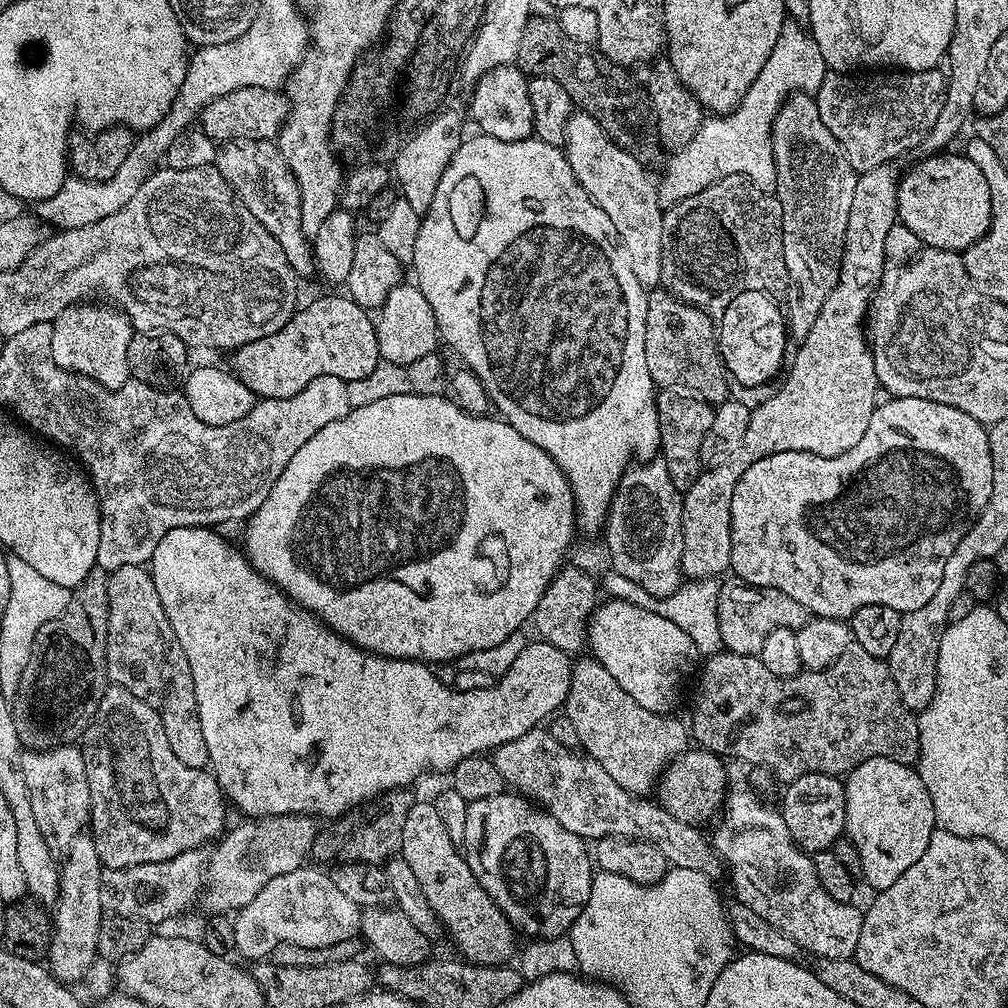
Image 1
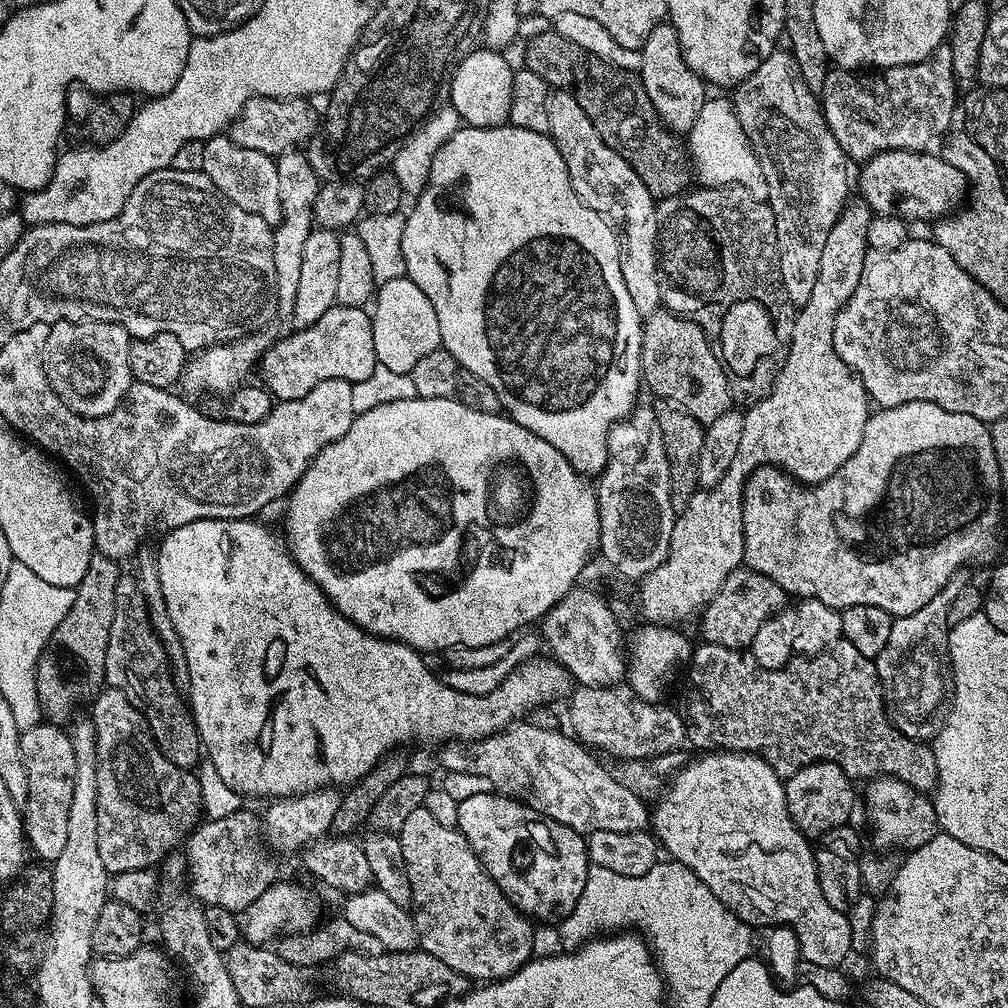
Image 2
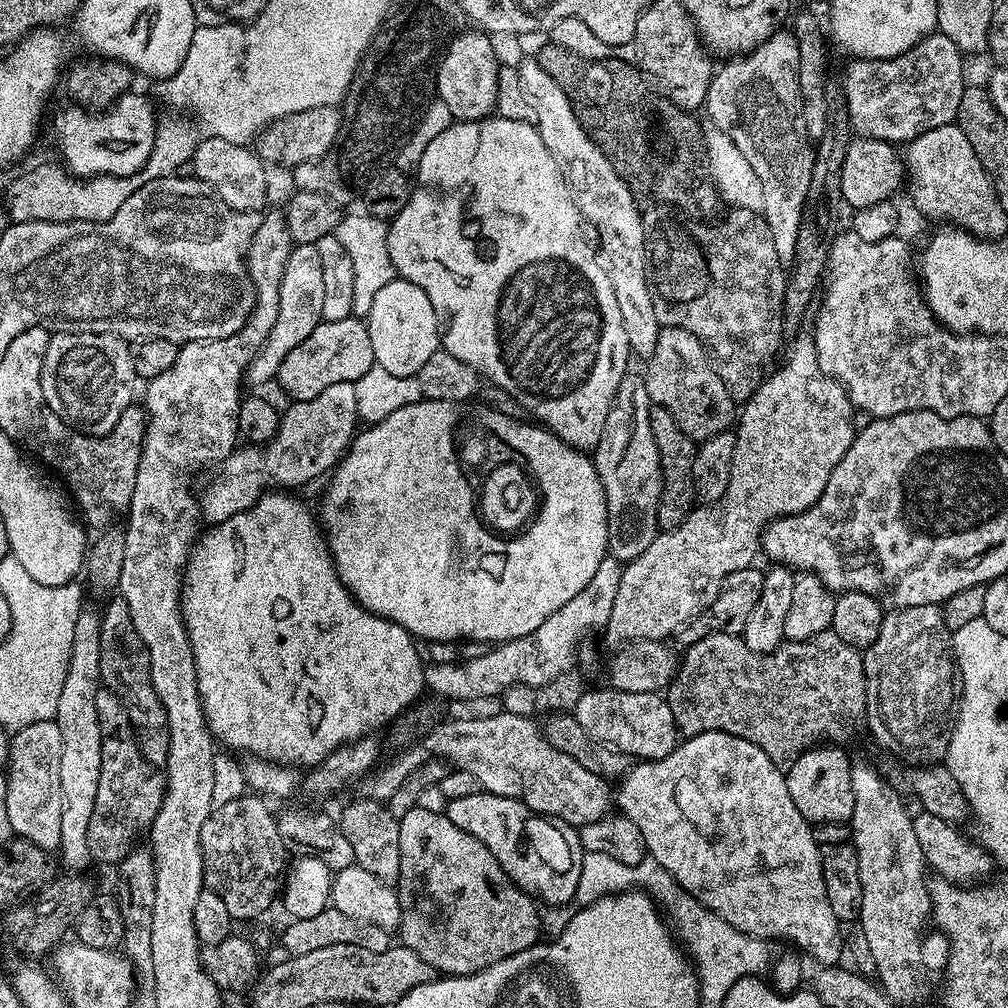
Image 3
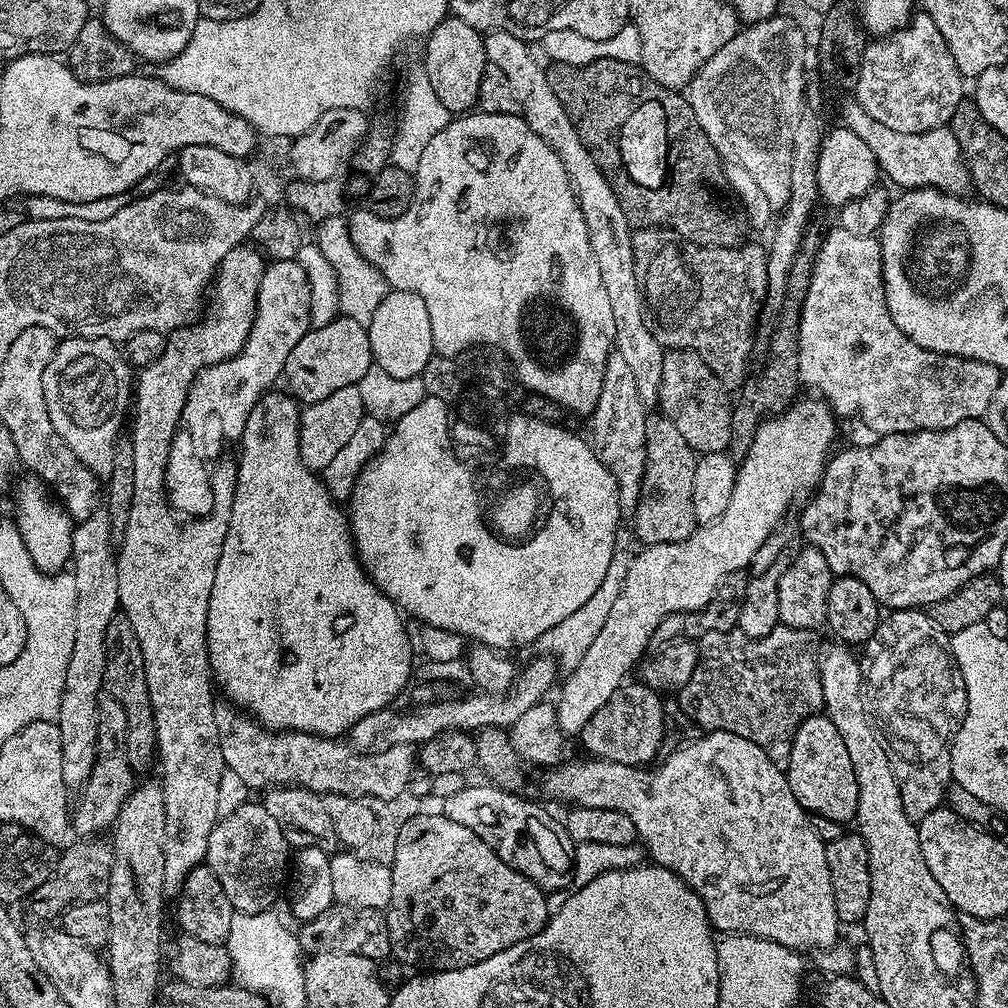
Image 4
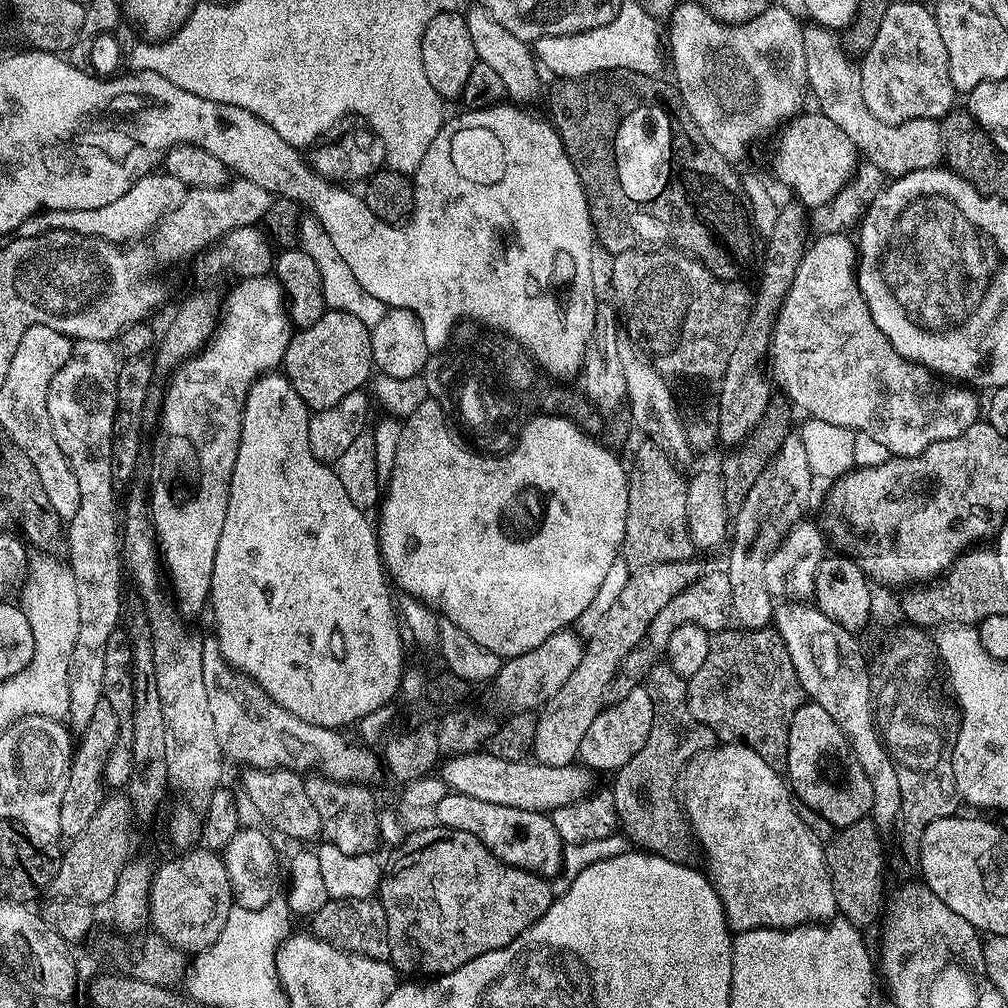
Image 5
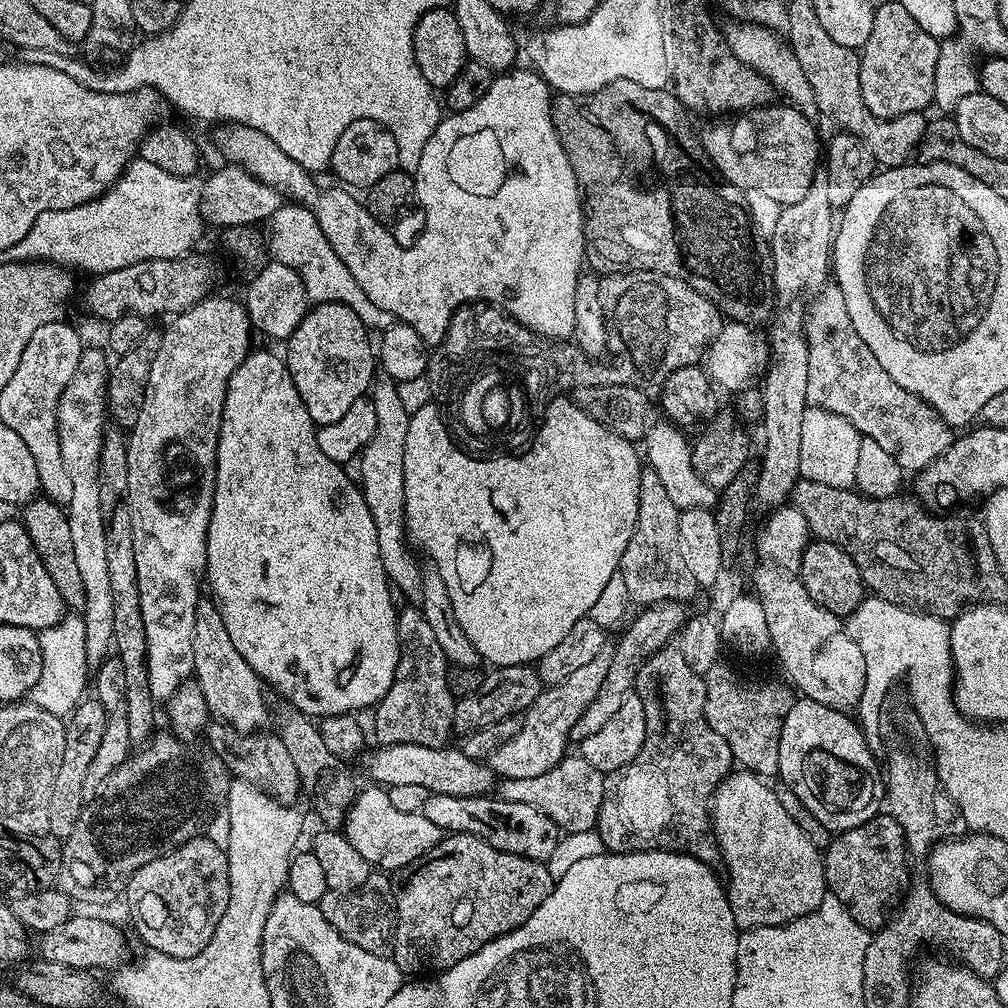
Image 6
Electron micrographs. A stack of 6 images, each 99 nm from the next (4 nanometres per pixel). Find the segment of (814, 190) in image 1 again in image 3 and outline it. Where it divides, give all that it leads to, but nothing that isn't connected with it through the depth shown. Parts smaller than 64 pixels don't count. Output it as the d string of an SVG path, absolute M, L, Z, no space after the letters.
M781 30L772 35L769 40L762 42L753 52L747 53L743 58L732 58L724 65L715 69L712 81L710 82L710 90L706 101L706 113L713 125L720 128L731 138L734 146L738 146L738 150L742 150L742 158L746 158L746 162L750 162L750 166L754 166L754 174L758 174L758 182L762 182L762 202L764 203L763 217L765 222L770 226L770 235L774 238L774 250L778 250L778 258L785 264L791 265L792 259L796 256L796 247L798 246L798 228L802 222L802 210L806 202L806 196L810 190L810 176L814 170L816 162L816 153L814 151L813 137L808 135L806 130L806 122L802 118L802 94L798 90L798 42L791 31Z

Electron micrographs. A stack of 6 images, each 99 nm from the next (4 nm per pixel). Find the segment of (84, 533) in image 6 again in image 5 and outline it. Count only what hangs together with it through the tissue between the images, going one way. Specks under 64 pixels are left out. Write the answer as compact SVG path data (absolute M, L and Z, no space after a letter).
M76 340L73 343L71 352L68 353L68 361L62 366L62 370L58 370L58 374L54 374L54 378L50 382L50 390L46 398L46 406L50 410L50 426L54 438L58 442L58 446L62 450L62 454L70 462L70 470L74 470L74 482L78 482L78 510L74 510L74 518L67 521L66 524L66 563L72 569L74 574L74 582L78 586L78 638L74 638L74 650L70 654L70 662L68 663L68 686L70 688L70 710L66 717L67 723L73 729L83 729L84 725L90 722L90 717L94 715L94 706L98 706L98 702L102 698L102 673L106 666L106 642L110 638L110 634L117 627L116 624L122 620L122 600L120 604L120 572L122 576L122 538L118 529L118 504L116 508L116 491L117 485L112 479L112 471L110 470L110 438L114 430L114 410L116 409L116 370L118 367L118 352L115 347L107 340Z

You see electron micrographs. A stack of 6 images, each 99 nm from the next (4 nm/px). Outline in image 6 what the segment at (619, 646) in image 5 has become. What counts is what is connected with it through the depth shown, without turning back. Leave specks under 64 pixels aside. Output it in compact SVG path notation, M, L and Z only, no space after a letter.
M602 651L594 657L594 662L590 662L590 666L581 666L576 673L570 674L570 678L566 678L566 682L545 687L540 697L523 713L518 734L514 734L510 742L502 742L494 754L487 756L486 763L493 773L506 780L536 778L563 760L569 751L572 728L578 718L582 718L586 706L594 702L594 694L602 690L602 681L606 678L606 670L610 670L611 661L612 652Z

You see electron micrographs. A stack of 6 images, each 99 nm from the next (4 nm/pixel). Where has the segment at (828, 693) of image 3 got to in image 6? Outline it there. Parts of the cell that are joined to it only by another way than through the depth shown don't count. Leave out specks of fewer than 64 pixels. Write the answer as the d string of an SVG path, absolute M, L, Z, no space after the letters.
M718 662L709 672L703 673L706 686L706 722L722 738L726 738L726 746L730 746L733 761L741 769L755 772L761 778L772 778L780 771L778 766L778 742L782 734L782 722L786 722L786 714L790 714L794 703L794 692L787 683L779 684L776 680L740 680L740 676L725 662Z

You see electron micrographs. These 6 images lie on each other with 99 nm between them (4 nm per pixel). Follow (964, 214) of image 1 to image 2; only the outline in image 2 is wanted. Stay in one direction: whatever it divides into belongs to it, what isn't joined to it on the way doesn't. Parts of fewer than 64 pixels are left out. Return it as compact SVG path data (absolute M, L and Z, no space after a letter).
M886 150L863 161L859 195L873 213L895 214L905 222L935 222L955 213L957 208L965 203L970 189L962 170L950 166L950 162L946 162L943 155L931 156L930 153L928 150Z

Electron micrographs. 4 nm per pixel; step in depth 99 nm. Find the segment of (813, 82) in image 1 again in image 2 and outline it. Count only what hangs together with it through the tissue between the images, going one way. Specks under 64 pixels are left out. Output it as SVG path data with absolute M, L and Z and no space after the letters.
M704 103L702 110L698 110L698 118L692 131L687 133L686 148L690 153L695 179L700 180L701 185L710 188L744 188L754 198L767 200L766 174L762 174L762 166L758 162L756 152L746 138L736 117L735 107L731 103Z

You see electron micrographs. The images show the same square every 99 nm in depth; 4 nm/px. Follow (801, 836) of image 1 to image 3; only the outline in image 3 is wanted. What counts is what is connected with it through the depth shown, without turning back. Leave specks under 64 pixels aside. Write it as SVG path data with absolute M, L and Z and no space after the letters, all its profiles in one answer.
M817 746L808 748L786 769L788 777L788 789L790 798L794 798L794 806L802 818L806 818L808 823L815 826L822 822L842 822L848 824L854 814L854 786L852 785L852 766L853 761L848 760L846 753L840 746Z

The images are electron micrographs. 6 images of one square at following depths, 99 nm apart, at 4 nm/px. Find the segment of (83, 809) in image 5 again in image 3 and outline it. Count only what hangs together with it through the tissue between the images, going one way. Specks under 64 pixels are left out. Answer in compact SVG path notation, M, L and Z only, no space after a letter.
M101 687L94 707L98 709L98 726L102 730L102 775L98 777L98 798L94 798L94 814L90 817L90 854L97 865L116 866L132 851L140 832L151 829L164 801L166 776L146 762L136 741L136 729L117 693Z

